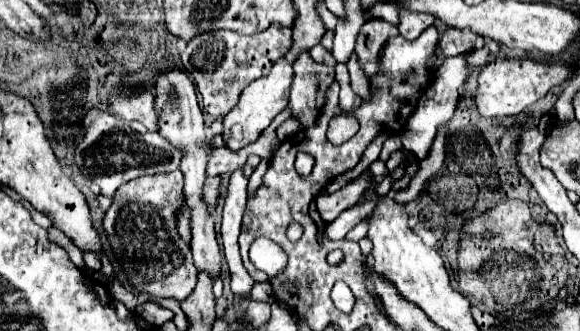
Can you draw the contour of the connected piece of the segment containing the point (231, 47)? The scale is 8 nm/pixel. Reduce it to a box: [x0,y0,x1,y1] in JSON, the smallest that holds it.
[181,24,293,118]

